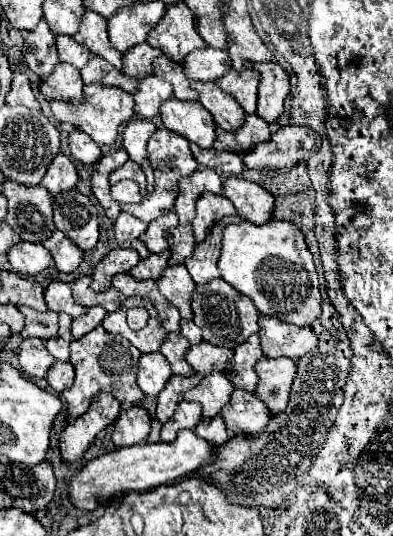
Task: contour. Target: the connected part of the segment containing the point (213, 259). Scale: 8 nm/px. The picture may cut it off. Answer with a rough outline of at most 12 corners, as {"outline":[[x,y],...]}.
{"outline":[[240,215],[222,217],[184,261],[194,283],[220,277],[222,229]]}

